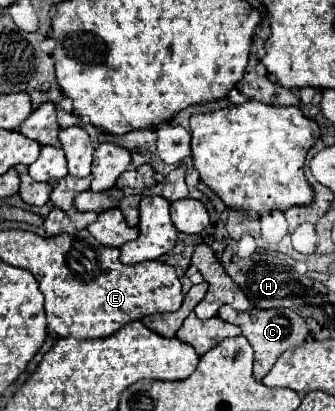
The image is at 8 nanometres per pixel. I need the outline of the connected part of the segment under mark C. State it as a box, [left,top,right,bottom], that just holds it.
[219,305,307,381]

